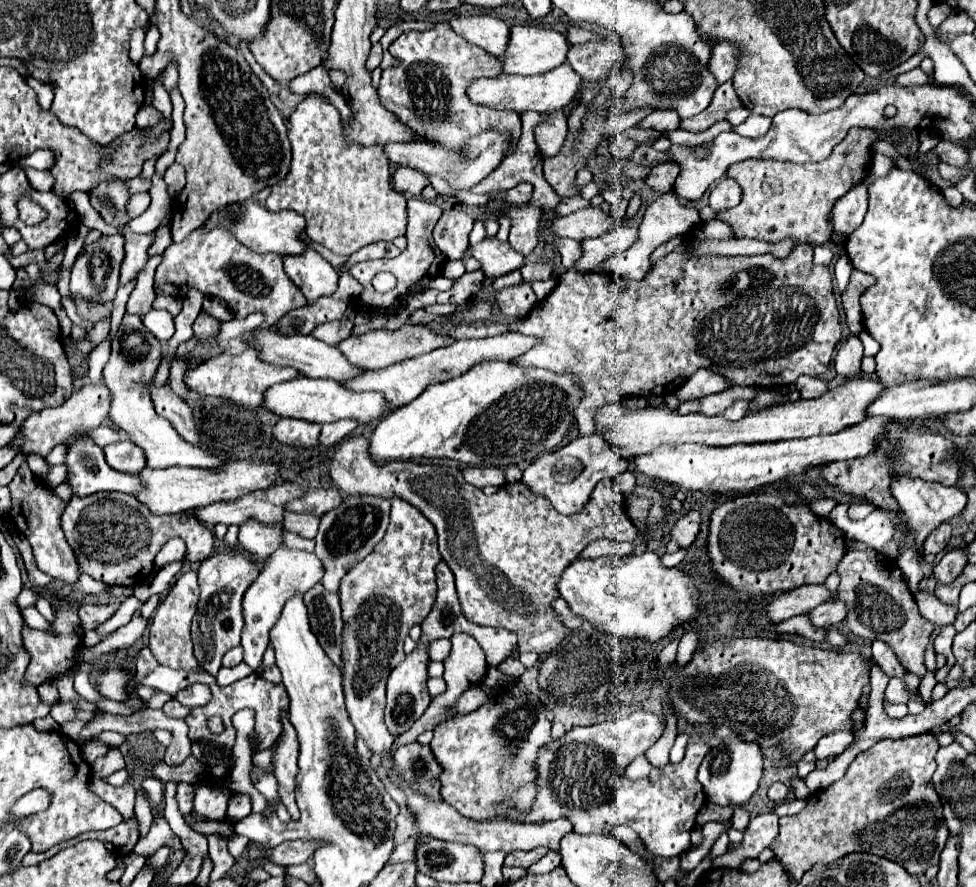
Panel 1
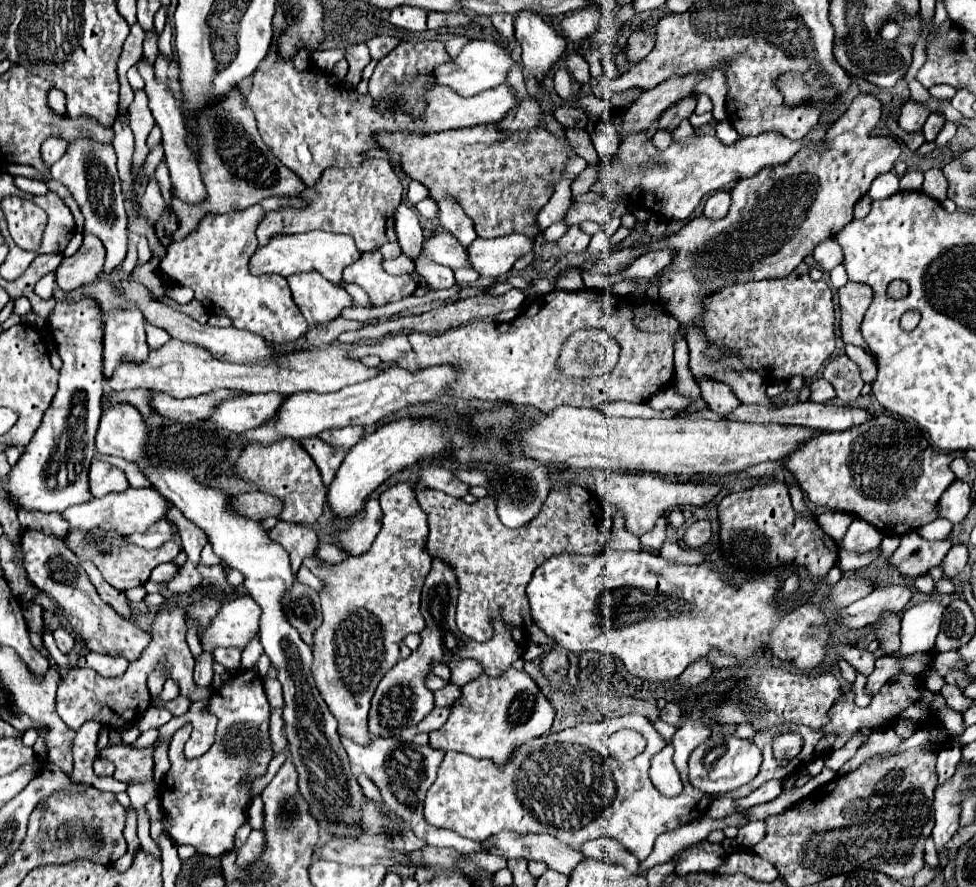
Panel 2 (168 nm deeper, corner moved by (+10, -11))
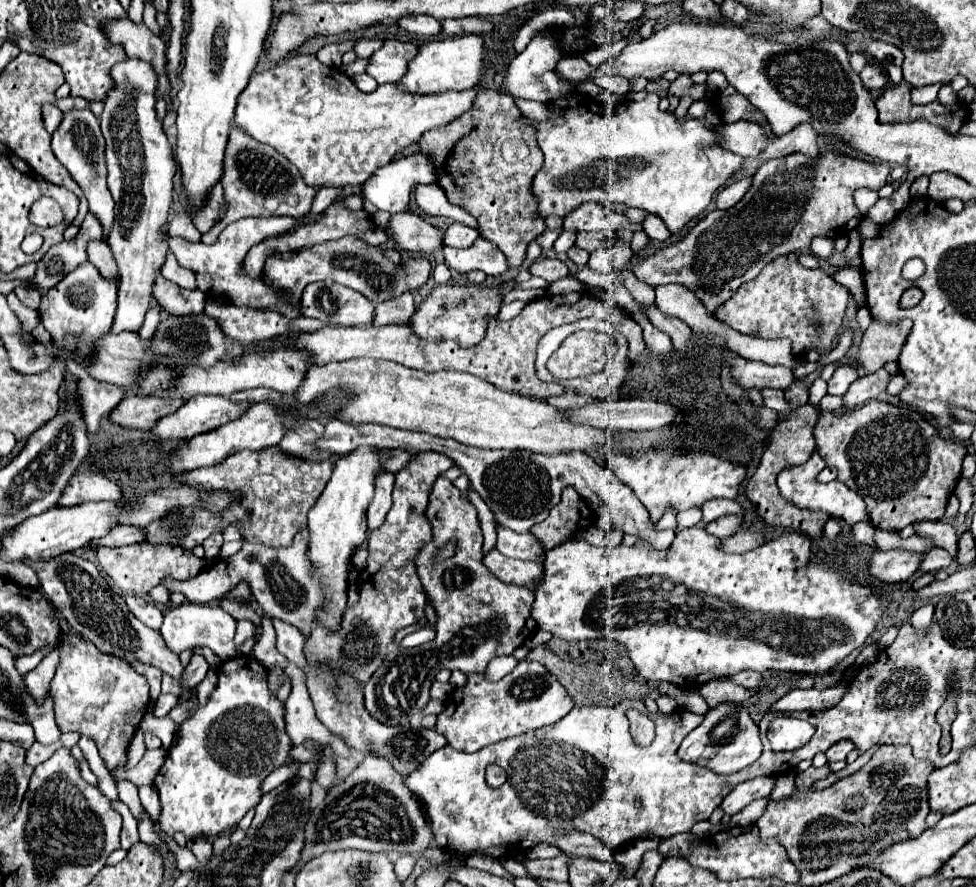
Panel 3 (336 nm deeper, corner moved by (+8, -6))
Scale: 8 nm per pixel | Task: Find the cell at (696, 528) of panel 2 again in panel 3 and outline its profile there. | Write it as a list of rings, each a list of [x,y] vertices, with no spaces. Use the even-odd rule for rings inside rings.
[[[723,516],[711,524],[707,524],[707,532],[711,532],[713,536],[717,538],[727,538],[727,536],[733,536],[741,530],[743,526],[743,518],[741,516]]]

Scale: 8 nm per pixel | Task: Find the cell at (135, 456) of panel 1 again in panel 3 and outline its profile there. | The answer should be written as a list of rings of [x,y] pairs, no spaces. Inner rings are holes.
[[[81,468],[71,476],[67,490],[63,490],[63,498],[59,498],[59,506],[77,506],[83,502],[101,502],[101,500],[119,500],[121,488],[117,482],[111,482],[101,472],[91,468]]]

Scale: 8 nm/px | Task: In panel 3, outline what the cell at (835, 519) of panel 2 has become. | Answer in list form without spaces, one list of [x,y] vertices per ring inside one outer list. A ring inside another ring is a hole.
[[[859,522],[859,524],[851,526],[851,530],[853,530],[853,536],[855,536],[855,540],[857,540],[859,544],[867,544],[867,546],[873,546],[873,548],[875,548],[875,540],[873,540],[875,528],[873,528],[871,524]]]

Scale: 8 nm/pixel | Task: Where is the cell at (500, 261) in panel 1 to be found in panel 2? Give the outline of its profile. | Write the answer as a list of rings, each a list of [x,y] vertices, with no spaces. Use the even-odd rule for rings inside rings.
[[[437,231],[437,235],[433,235],[431,239],[427,239],[423,243],[423,253],[437,261],[439,265],[445,265],[449,269],[469,269],[469,255],[465,255],[467,247],[463,247],[453,235],[445,233],[445,231]]]

